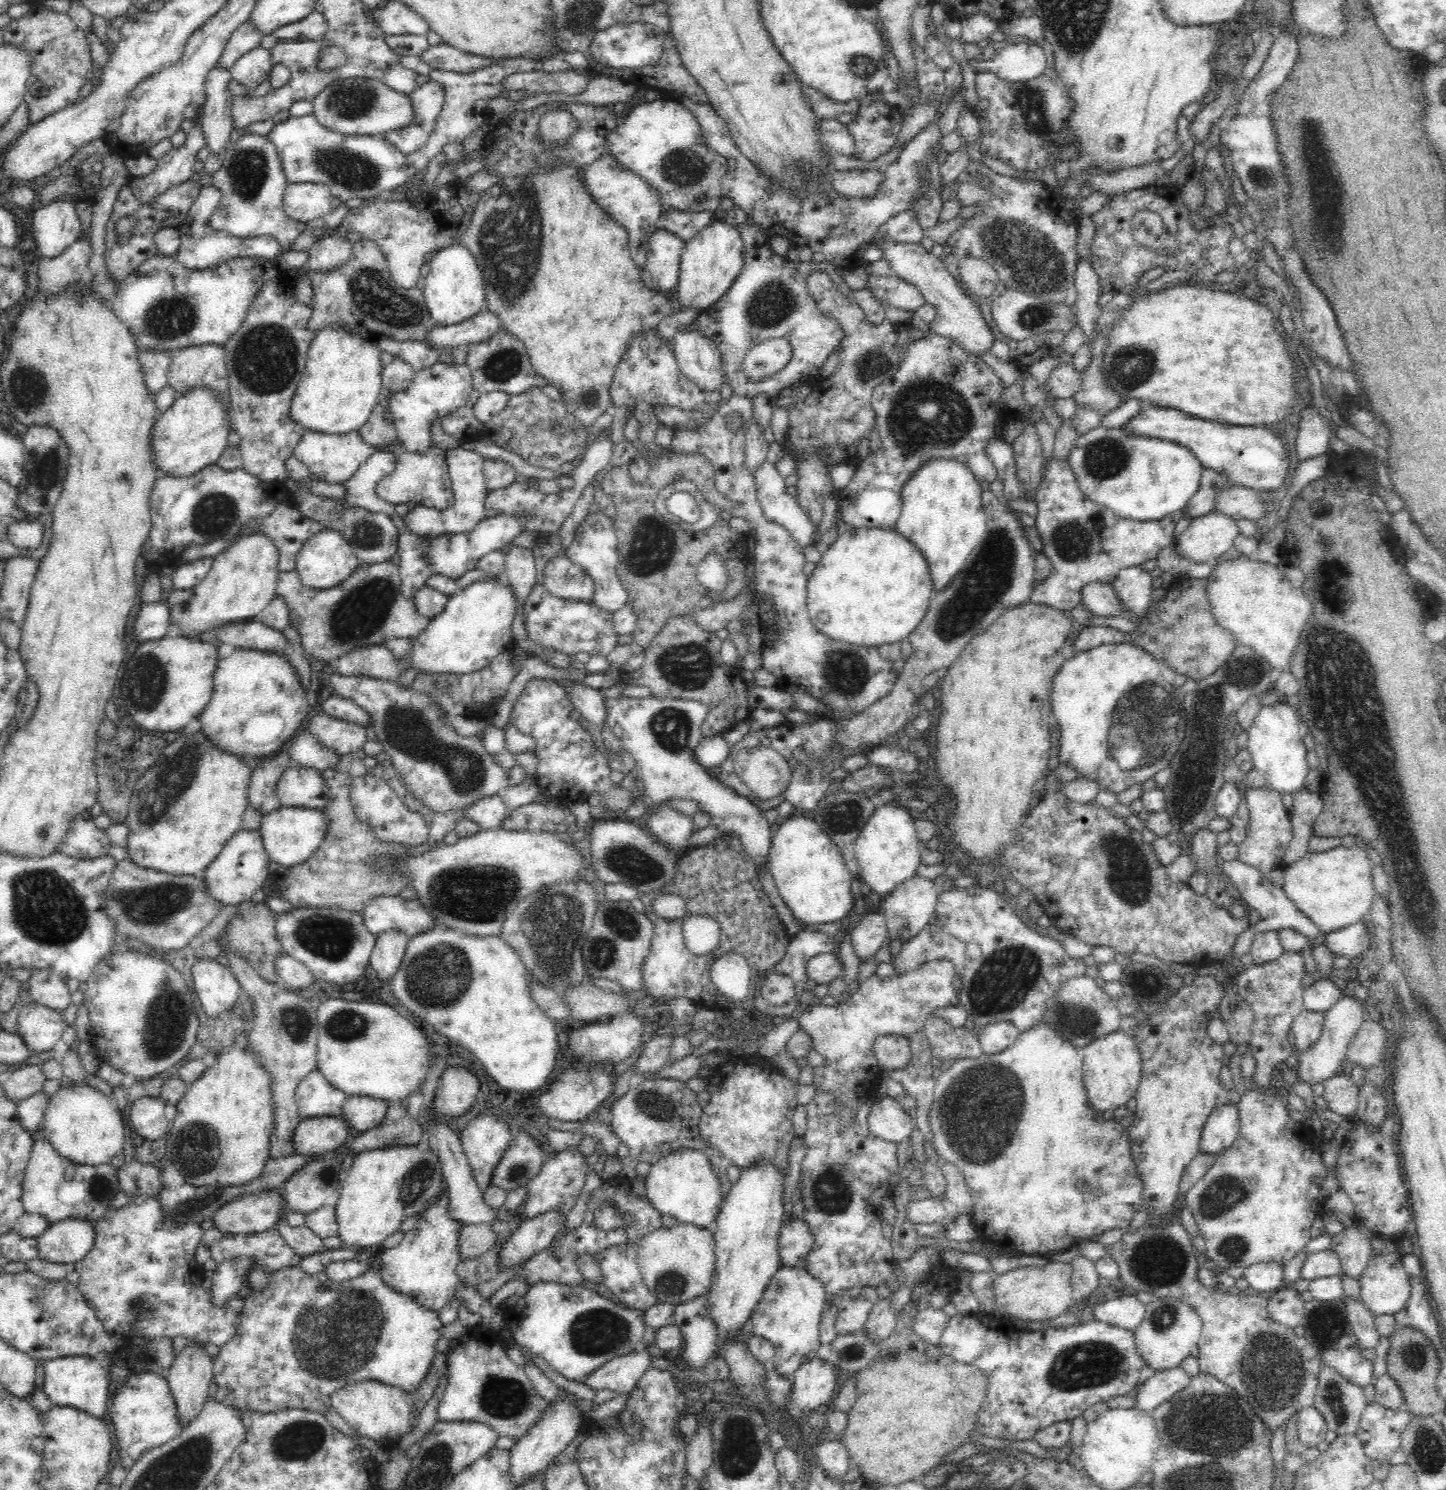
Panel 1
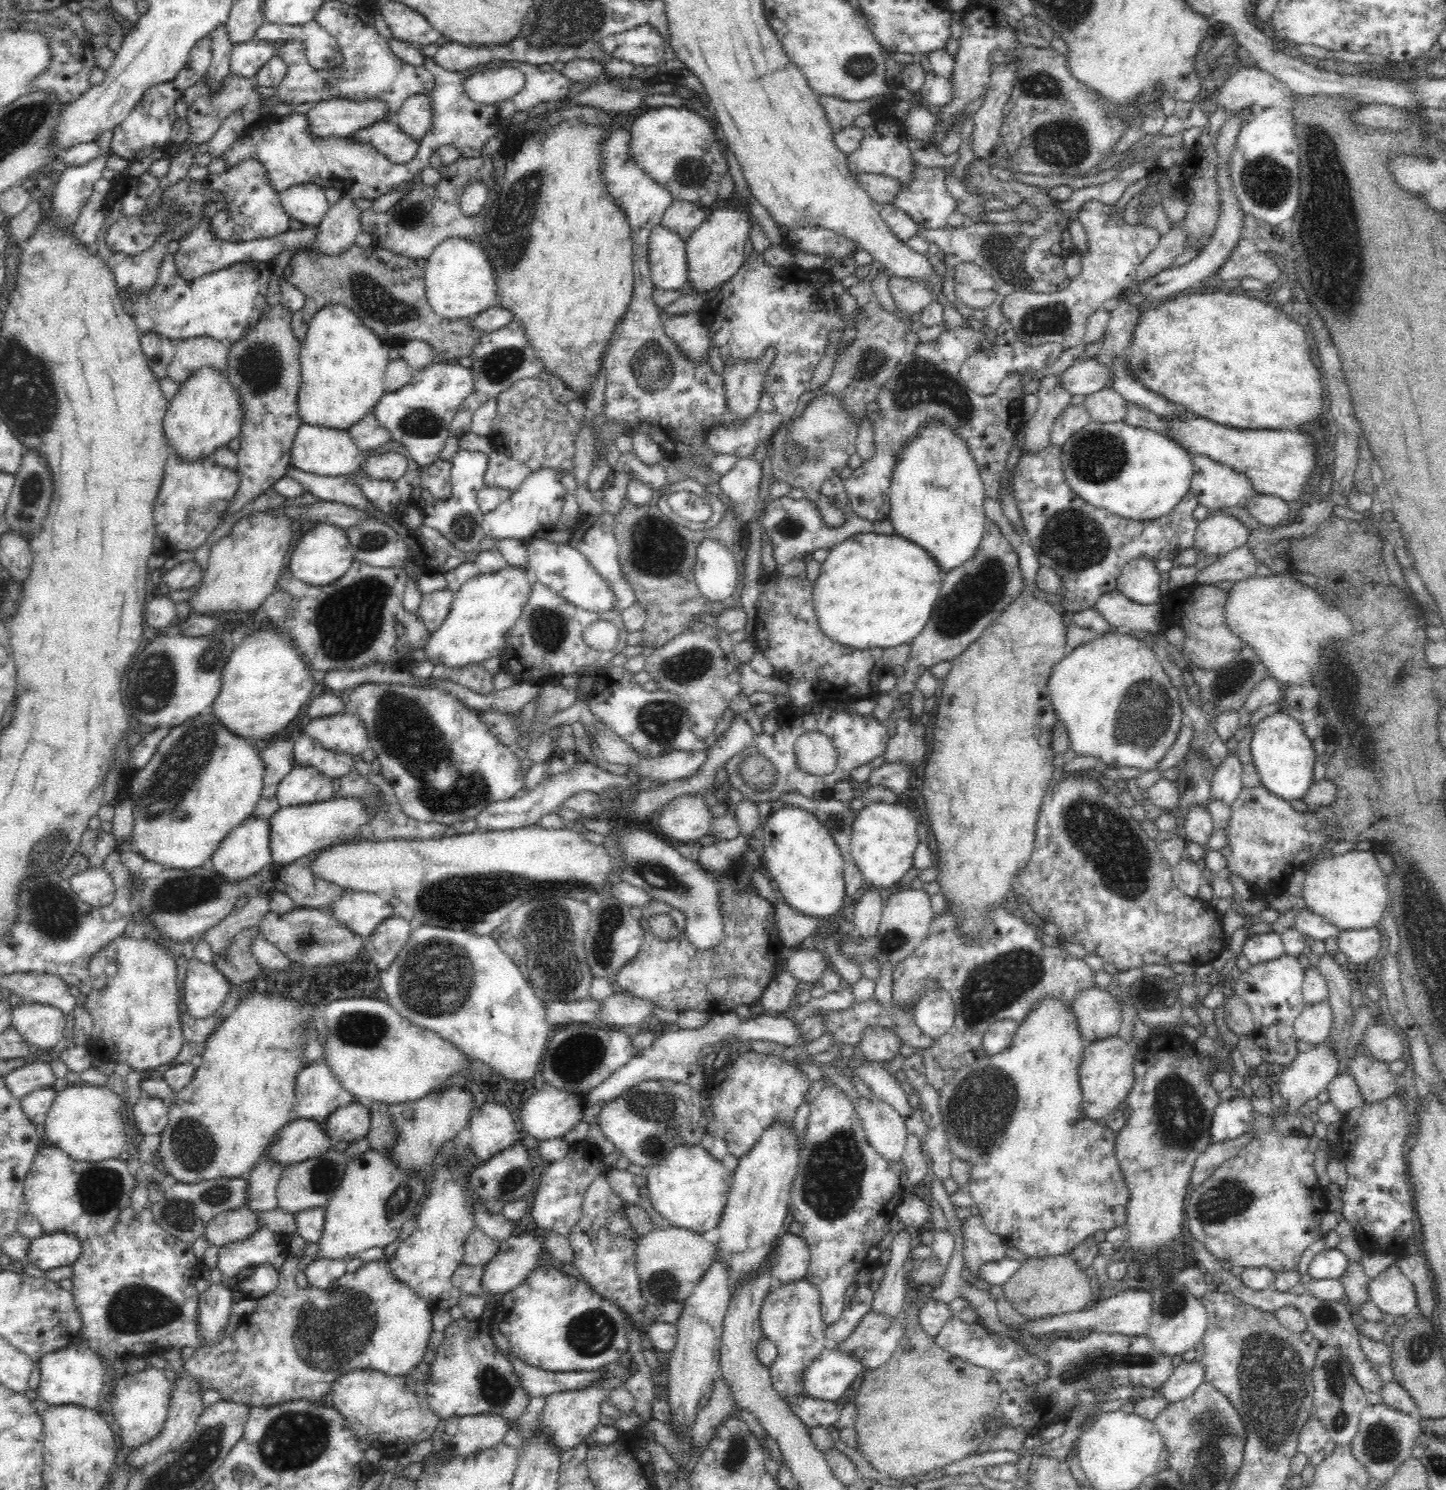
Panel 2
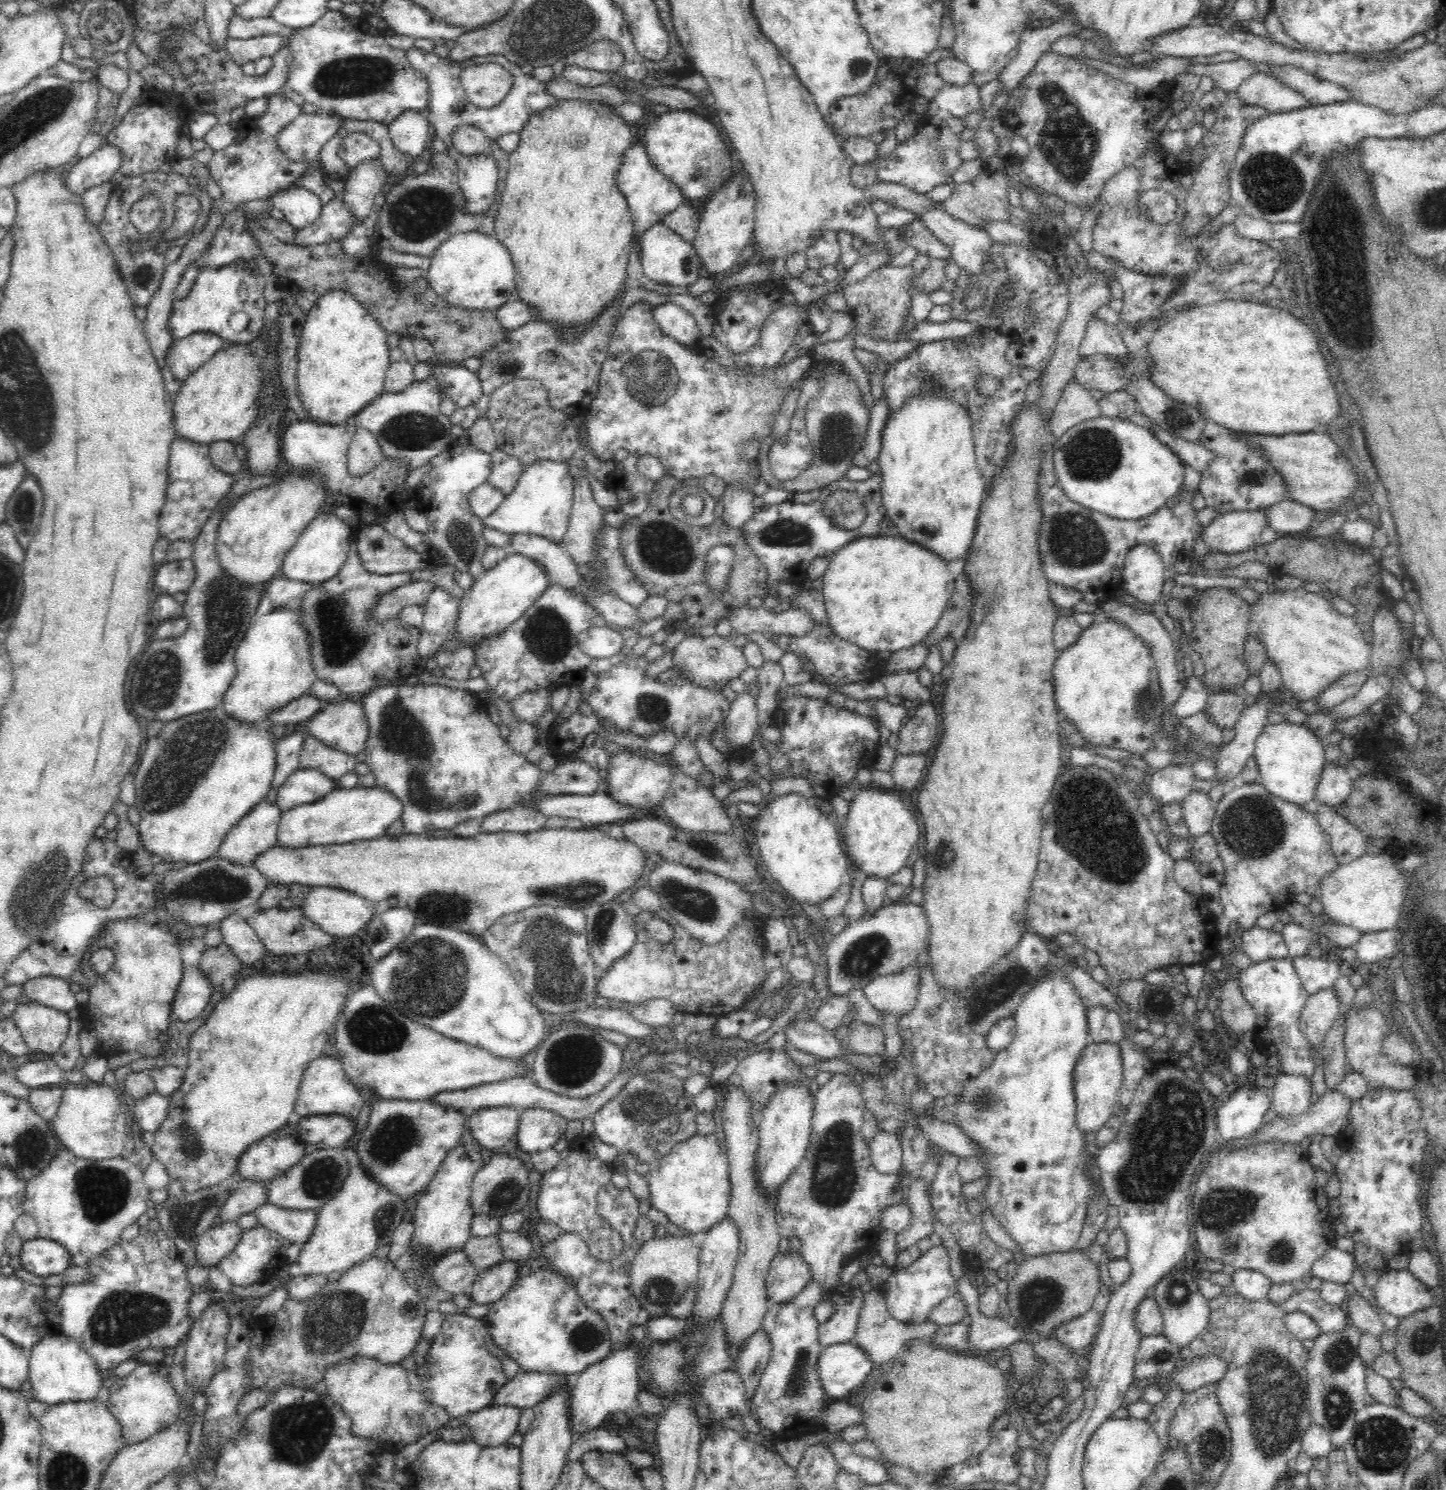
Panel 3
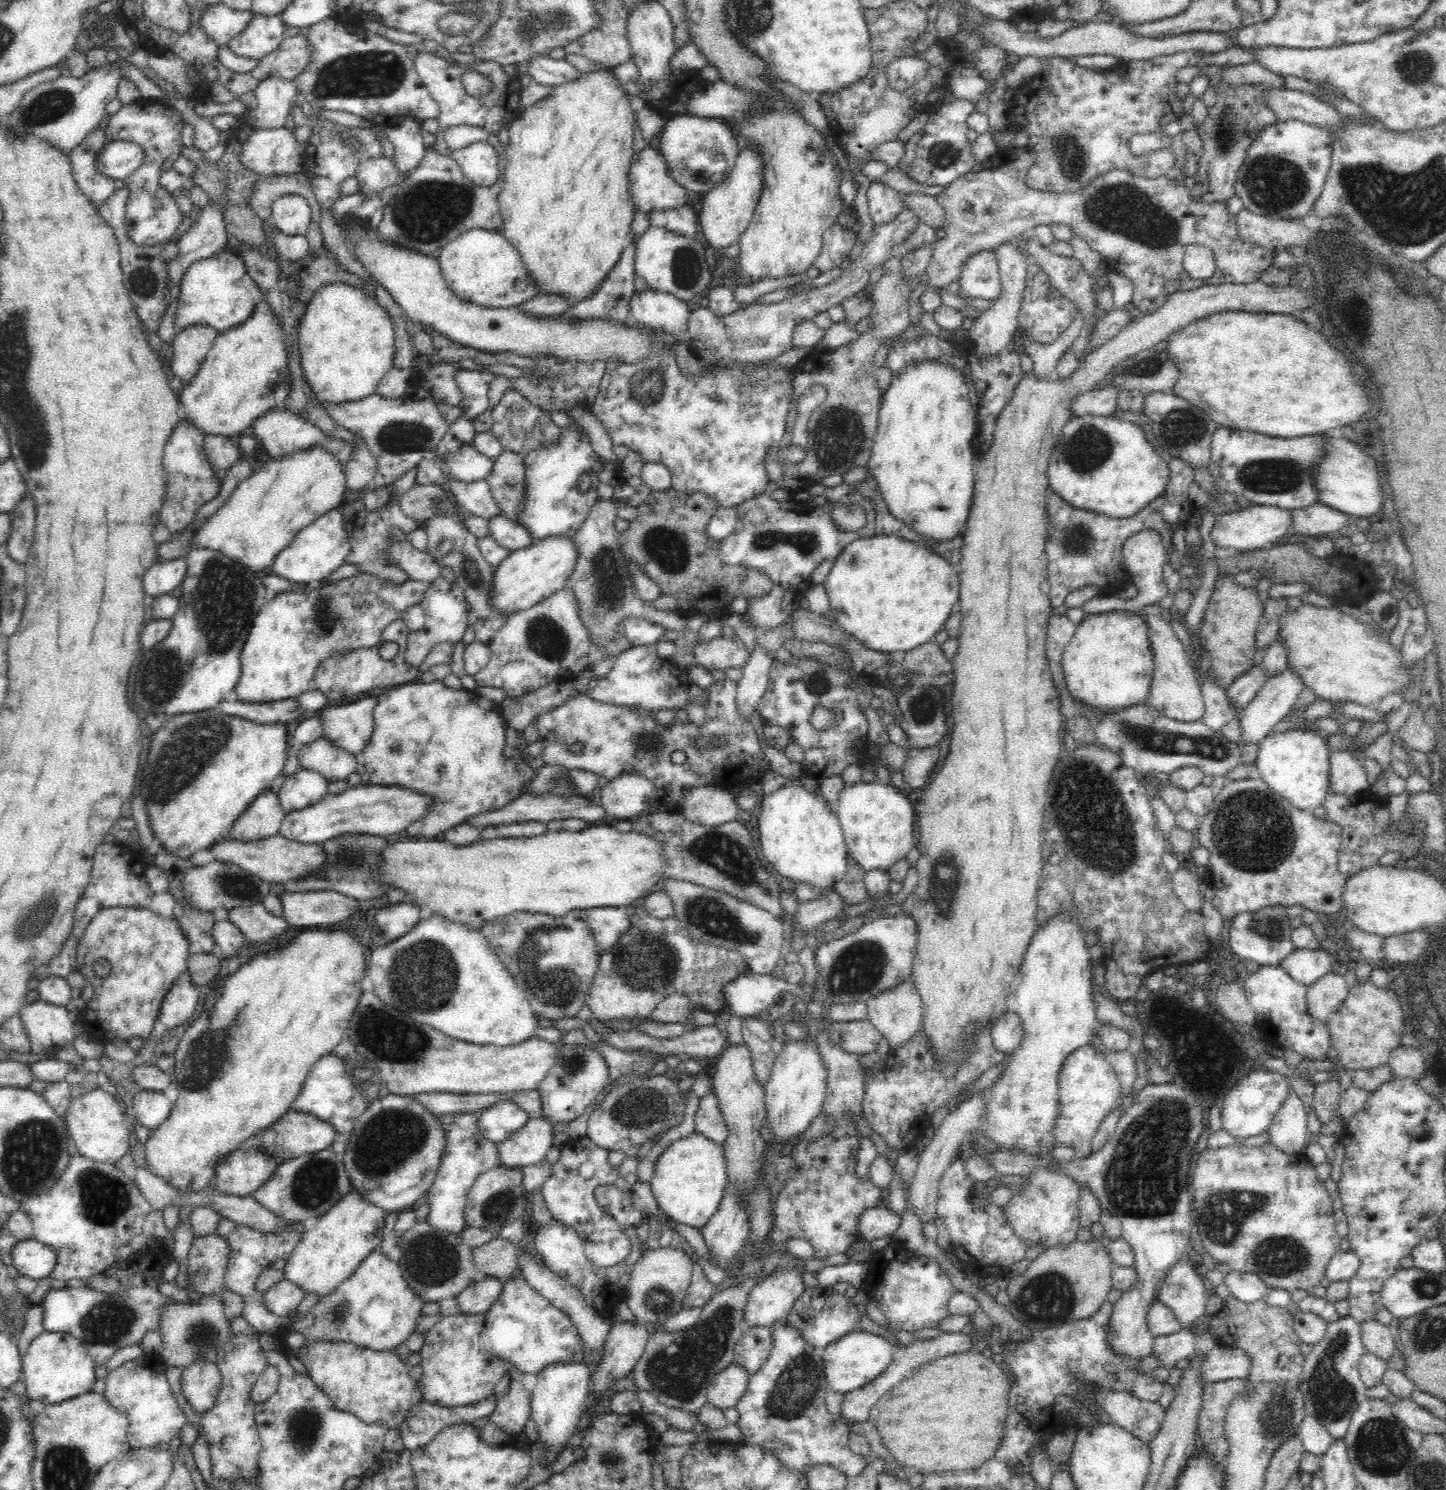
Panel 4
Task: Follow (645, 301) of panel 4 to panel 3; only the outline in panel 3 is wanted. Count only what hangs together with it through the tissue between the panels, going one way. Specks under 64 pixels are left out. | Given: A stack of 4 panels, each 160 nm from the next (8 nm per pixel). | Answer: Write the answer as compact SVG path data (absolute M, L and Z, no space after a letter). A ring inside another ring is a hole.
M662 302L658 306L652 306L652 317L664 334L685 347L695 347L700 338L698 324L694 317L678 304Z

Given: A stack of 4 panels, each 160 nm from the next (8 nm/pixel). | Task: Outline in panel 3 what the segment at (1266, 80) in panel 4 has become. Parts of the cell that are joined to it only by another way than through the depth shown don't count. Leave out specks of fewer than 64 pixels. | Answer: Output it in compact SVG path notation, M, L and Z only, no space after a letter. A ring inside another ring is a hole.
M1239 58L1215 64L1194 63L1187 68L1185 74L1209 76L1216 86L1228 92L1236 91L1245 80L1258 73L1256 64Z

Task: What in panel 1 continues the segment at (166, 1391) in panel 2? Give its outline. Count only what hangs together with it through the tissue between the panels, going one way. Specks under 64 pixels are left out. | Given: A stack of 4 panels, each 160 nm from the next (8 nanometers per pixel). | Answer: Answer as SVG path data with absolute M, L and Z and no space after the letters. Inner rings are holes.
M144 1371L130 1374L126 1382L116 1387L112 1394L107 1421L114 1437L114 1457L124 1470L130 1469L142 1454L169 1442L171 1438L179 1436L183 1430L164 1375Z

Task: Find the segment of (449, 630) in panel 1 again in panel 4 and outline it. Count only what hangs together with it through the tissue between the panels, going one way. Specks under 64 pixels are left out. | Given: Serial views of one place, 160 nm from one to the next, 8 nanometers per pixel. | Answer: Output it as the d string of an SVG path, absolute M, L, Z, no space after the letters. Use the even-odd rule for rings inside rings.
M549 537L537 540L524 548L511 553L494 570L493 588L490 603L494 609L515 613L518 610L531 608L562 590L566 580L572 574L578 556L574 538Z

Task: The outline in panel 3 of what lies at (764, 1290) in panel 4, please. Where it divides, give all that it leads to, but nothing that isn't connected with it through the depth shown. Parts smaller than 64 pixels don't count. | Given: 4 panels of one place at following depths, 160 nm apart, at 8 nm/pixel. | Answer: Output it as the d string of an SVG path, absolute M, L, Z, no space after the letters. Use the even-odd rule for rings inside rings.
M800 1252L777 1253L766 1276L766 1295L770 1304L787 1303L810 1282L811 1270Z

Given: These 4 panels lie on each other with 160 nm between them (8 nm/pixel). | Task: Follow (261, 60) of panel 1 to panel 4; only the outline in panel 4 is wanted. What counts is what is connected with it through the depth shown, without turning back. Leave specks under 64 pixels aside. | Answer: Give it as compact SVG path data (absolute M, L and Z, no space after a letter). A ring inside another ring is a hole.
M254 13L247 26L227 46L238 56L260 60L278 49L284 38L284 28L278 14Z

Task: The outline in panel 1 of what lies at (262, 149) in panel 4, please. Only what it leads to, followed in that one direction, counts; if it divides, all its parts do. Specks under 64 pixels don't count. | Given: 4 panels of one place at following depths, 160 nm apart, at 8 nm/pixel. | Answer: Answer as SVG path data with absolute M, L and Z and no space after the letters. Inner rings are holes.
M349 78L336 81L311 101L312 114L317 122L323 128L342 135L384 135L415 122L410 97L397 93L376 79Z

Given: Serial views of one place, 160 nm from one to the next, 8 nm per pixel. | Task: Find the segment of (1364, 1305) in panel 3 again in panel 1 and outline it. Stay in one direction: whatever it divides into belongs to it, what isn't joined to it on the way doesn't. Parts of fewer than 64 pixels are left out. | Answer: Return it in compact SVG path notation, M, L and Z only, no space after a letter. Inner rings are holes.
M1357 1221L1352 1226L1344 1228L1341 1232L1331 1235L1331 1249L1339 1254L1341 1260L1340 1275L1346 1275L1355 1280L1360 1280L1361 1276L1365 1273L1366 1267L1370 1262L1372 1256L1372 1239L1373 1232L1366 1230Z

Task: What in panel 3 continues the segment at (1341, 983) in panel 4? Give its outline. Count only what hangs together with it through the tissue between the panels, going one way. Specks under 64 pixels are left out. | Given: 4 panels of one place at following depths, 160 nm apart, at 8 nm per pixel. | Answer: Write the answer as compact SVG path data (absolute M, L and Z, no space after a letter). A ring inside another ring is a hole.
M1334 988L1320 989L1310 994L1300 1016L1302 1034L1315 1046L1320 1046L1329 1028L1340 1016L1340 999Z

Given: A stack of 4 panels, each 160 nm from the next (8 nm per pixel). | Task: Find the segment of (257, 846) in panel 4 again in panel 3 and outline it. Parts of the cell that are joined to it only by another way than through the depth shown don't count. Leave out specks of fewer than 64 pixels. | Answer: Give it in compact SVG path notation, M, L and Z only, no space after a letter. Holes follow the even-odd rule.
M544 827L540 830L529 833L478 833L471 837L454 837L449 834L430 835L422 834L406 834L402 833L396 837L386 834L384 836L370 839L344 843L343 845L324 845L324 846L304 846L302 848L290 848L288 846L280 846L278 843L270 846L266 852L258 854L250 865L258 869L262 876L266 877L273 883L281 883L289 885L296 883L304 886L328 886L349 890L356 893L362 898L367 898L373 903L383 906L383 903L390 896L395 896L400 900L400 903L408 905L415 914L417 923L437 924L438 926L449 926L456 930L462 930L469 934L482 934L486 928L490 928L500 916L504 914L512 914L512 912L520 912L528 908L528 906L536 906L536 904L546 904L546 906L570 906L574 904L574 908L584 908L586 904L590 904L592 900L602 904L602 902L612 902L616 896L622 893L630 894L630 889L636 884L640 886L642 876L646 872L647 858L644 855L644 850L630 842L627 838L624 840L614 840L610 836L606 836L602 830L582 830L568 828L550 829Z

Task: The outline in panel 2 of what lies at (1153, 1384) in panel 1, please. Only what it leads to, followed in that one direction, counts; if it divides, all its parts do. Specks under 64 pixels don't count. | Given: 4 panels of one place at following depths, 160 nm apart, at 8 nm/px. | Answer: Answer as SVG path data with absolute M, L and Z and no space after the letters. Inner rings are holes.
M1195 1359L1184 1360L1174 1367L1171 1377L1159 1388L1160 1395L1168 1402L1178 1402L1190 1396L1205 1382L1204 1367Z

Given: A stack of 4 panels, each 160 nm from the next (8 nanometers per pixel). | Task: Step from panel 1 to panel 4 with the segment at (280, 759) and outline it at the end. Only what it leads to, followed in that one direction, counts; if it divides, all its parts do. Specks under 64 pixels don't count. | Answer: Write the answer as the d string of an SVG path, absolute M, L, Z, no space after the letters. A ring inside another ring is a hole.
M319 714L312 715L300 722L296 726L294 734L292 734L292 747L288 750L288 756L286 757L285 765L281 773L286 776L294 774L295 768L293 767L293 763L299 756L300 748L323 737L323 722Z

